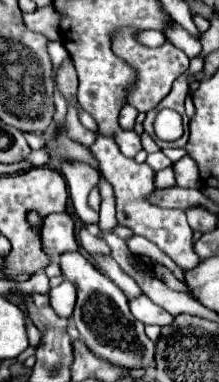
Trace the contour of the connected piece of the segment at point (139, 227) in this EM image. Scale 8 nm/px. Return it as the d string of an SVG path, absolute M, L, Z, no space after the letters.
M99 136L95 144L89 148L93 158L99 164L99 170L103 178L113 186L115 198L117 198L117 222L131 228L135 234L145 236L147 240L155 242L165 254L169 254L181 268L191 270L195 268L201 258L193 250L193 232L187 224L185 211L179 209L163 209L149 202L149 196L157 190L155 188L155 172L149 164L137 164L131 158L123 158L119 152L119 146L113 138Z

